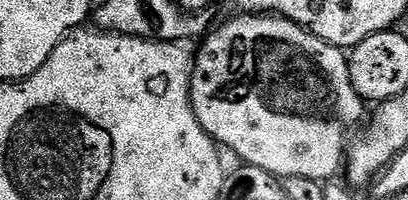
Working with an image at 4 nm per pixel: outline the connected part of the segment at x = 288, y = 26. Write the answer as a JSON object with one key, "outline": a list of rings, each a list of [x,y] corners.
{"outline":[[[282,16],[235,17],[219,28],[217,25],[201,41],[202,49],[192,60],[190,101],[200,126],[215,144],[231,148],[243,165],[259,168],[276,178],[299,176],[333,181],[337,177],[334,175],[343,171],[348,137],[363,123],[364,102],[352,86],[347,53]]]}

